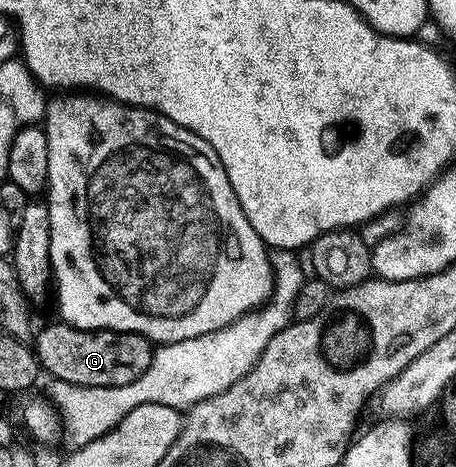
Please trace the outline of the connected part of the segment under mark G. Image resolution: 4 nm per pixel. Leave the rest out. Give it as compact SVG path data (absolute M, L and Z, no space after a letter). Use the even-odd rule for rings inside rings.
M64 321L56 322L47 324L42 331L40 328L35 335L36 357L45 375L71 385L118 387L131 385L135 377L143 377L143 373L147 373L155 347L139 333L84 331Z

